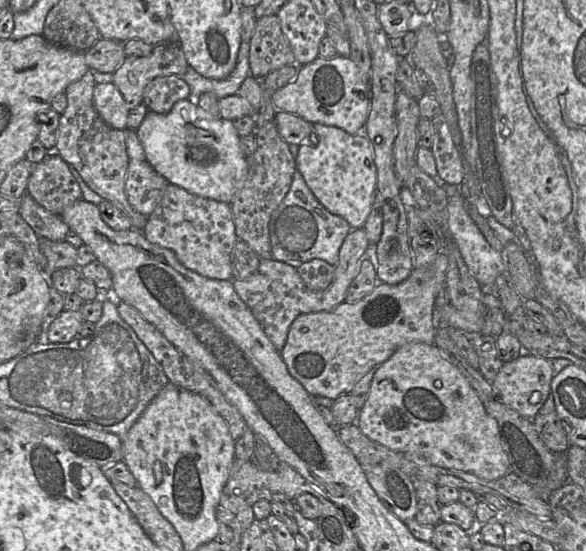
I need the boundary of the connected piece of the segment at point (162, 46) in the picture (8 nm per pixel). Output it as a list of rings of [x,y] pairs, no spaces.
[[[166,41],[154,45],[146,57],[126,56],[113,73],[113,83],[131,111],[143,102],[144,89],[150,81],[159,76],[183,75],[187,68],[179,41]]]

